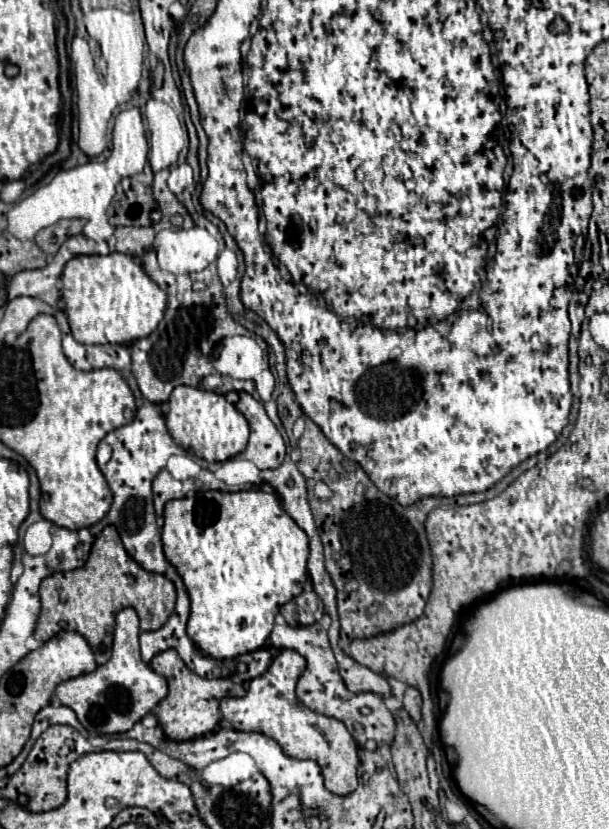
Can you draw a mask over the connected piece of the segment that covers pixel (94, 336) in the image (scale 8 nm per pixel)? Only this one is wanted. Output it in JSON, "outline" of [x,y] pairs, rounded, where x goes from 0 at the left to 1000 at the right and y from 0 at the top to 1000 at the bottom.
{"outline":[[[204,305],[125,308],[102,329],[102,361],[125,411],[135,415],[205,415],[243,407],[269,382],[273,351],[266,351],[236,324]]]}

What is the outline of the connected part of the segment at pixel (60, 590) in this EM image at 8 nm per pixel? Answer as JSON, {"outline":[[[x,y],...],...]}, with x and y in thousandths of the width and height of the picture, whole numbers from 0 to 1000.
{"outline":[[[177,633],[158,648],[138,684],[108,691],[89,691],[66,703],[66,727],[69,737],[59,749],[56,771],[72,776],[102,759],[125,761],[144,773],[158,800],[171,802],[184,788],[181,764],[187,759],[190,739],[204,732],[220,732],[230,744],[233,761],[263,759],[286,737],[289,710],[276,696],[233,686],[207,667],[190,638]]]}

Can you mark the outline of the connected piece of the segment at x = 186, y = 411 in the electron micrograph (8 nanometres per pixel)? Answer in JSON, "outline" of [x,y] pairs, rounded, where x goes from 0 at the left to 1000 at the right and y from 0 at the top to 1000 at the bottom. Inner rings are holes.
{"outline":[[[289,467],[279,476],[279,496],[273,501],[273,515],[286,534],[305,542],[312,549],[322,549],[338,556],[374,556],[401,544],[407,534],[407,508],[368,476],[332,472],[319,467]]]}

